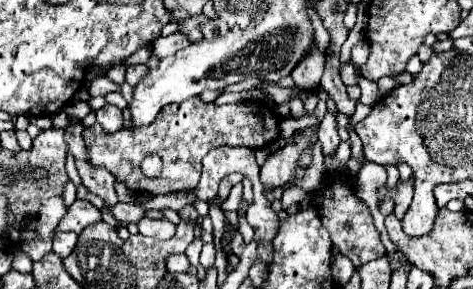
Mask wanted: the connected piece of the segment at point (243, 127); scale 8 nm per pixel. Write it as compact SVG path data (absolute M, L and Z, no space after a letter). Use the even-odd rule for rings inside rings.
M195 97L195 99L187 99L179 105L175 103L171 107L163 107L163 115L159 115L159 119L155 119L155 123L151 123L151 127L141 127L139 131L131 131L131 127L125 127L117 133L107 135L99 125L95 125L91 129L85 129L83 137L87 143L91 165L109 169L131 191L165 195L165 193L173 193L173 191L193 191L201 177L201 161L211 149L221 147L221 145L263 149L269 143L273 143L275 139L279 139L279 135L281 135L279 125L281 125L281 119L277 119L275 109L269 109L269 105L263 101L241 101L235 105L215 105L215 103L203 103L199 97ZM147 155L159 155L163 161L163 169L157 179L151 179L151 177L143 175L143 171L141 171L141 161Z

